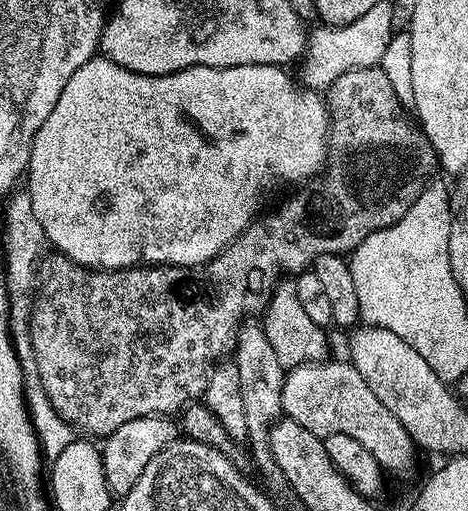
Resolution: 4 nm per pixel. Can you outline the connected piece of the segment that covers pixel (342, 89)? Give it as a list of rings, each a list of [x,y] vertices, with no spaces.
[[[367,66],[358,70],[351,70],[326,91],[326,105],[328,108],[328,156],[326,165],[319,175],[316,187],[312,190],[312,210],[320,214],[320,226],[311,226],[308,223],[308,198],[304,194],[296,194],[293,198],[288,198],[277,210],[272,210],[268,215],[257,217],[251,222],[235,240],[224,249],[216,258],[210,259],[203,266],[162,266],[159,264],[141,264],[132,266],[129,270],[90,270],[86,266],[79,266],[76,262],[71,262],[59,252],[52,252],[43,259],[38,270],[38,289],[34,294],[32,312],[30,315],[30,337],[32,340],[31,357],[36,357],[34,373],[39,376],[42,388],[54,404],[58,416],[67,422],[69,426],[88,436],[107,436],[113,434],[122,424],[130,424],[139,418],[151,418],[153,416],[172,416],[183,411],[184,407],[195,403],[203,395],[204,389],[208,386],[208,377],[212,374],[212,368],[217,362],[227,359],[236,349],[236,335],[240,333],[241,326],[246,320],[252,320],[255,316],[263,315],[264,309],[268,307],[268,302],[272,298],[272,289],[276,283],[281,281],[280,270],[292,270],[291,272],[303,272],[311,267],[324,254],[347,255],[356,249],[370,232],[378,232],[382,228],[390,228],[418,200],[420,194],[425,193],[424,181],[428,178],[432,166],[434,170],[434,155],[428,145],[427,138],[424,137],[419,125],[404,122],[404,110],[402,99],[394,92],[390,80],[385,76],[380,66]]]

